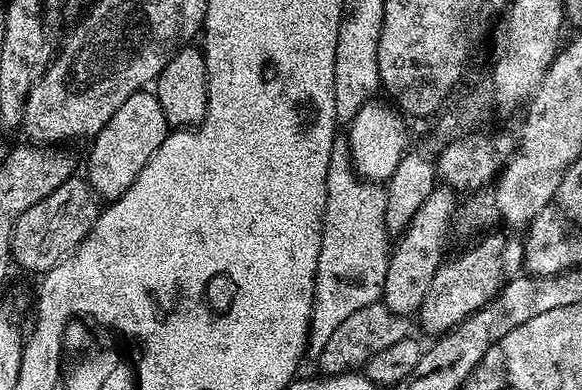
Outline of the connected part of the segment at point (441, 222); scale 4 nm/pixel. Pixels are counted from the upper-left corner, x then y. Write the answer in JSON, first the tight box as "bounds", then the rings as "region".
{"bounds":[381,187,456,315],"region":[[[436,187],[420,203],[420,209],[412,215],[408,227],[402,230],[400,236],[393,242],[381,300],[381,304],[387,305],[392,312],[414,315],[424,303],[424,295],[428,295],[428,286],[444,260],[442,247],[446,243],[446,228],[449,227],[450,221],[452,225],[456,217],[454,197],[455,190],[449,187]]]}

